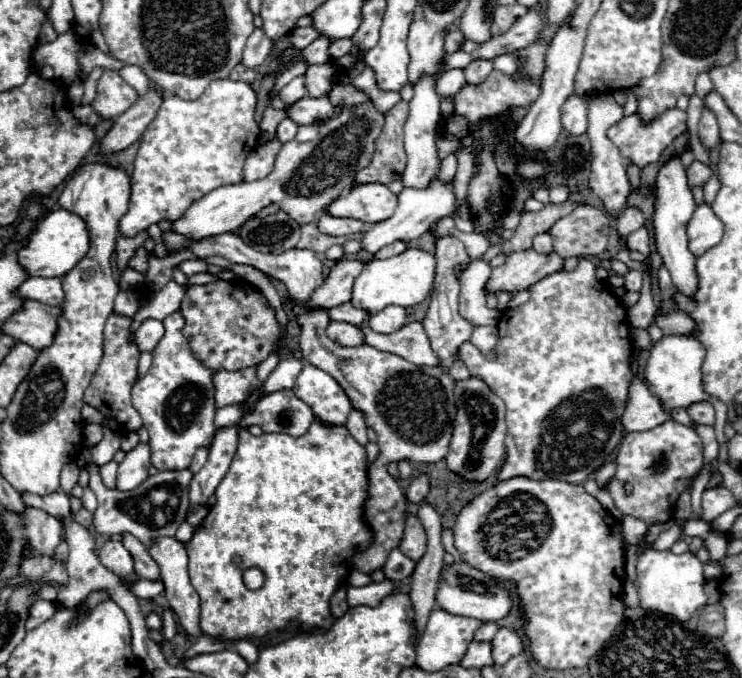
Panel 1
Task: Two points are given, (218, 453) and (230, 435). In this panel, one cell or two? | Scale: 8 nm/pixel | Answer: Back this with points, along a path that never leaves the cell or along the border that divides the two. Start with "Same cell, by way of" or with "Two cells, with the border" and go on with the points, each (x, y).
Same cell, by way of (217, 452)

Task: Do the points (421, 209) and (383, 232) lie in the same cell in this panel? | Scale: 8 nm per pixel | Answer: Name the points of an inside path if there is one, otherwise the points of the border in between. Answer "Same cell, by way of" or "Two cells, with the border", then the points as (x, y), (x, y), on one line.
Same cell, by way of (407, 223)

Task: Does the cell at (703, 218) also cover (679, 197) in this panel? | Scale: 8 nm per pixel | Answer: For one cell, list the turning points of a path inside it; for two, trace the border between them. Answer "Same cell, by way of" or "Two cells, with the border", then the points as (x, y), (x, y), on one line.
Two cells, with the border (696, 206), (693, 217), (691, 218), (689, 225), (687, 226), (687, 236), (689, 237), (689, 248), (691, 249), (691, 252), (697, 257)

